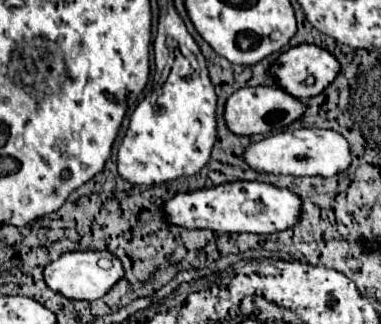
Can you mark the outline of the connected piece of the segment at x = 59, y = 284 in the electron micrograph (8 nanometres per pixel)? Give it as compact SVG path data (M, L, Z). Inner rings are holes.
M85 250L85 252L65 252L59 260L51 262L45 268L45 282L51 290L63 294L69 300L97 300L101 296L105 296L121 278L125 276L123 264L117 256L109 254L109 252L99 252L99 250ZM101 258L109 258L113 260L113 266L109 270L101 268L97 262Z

